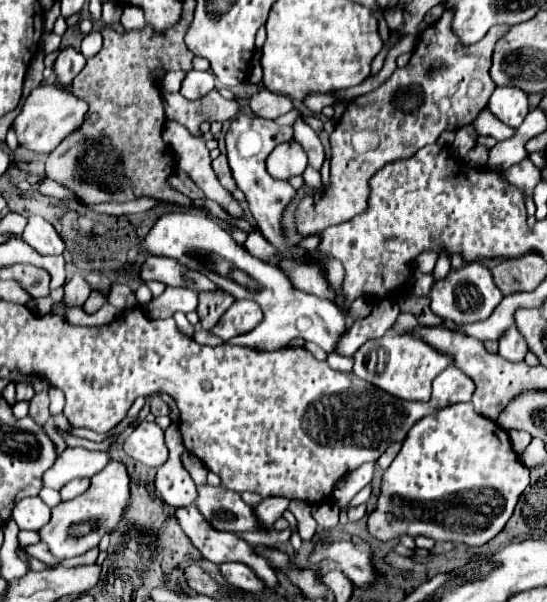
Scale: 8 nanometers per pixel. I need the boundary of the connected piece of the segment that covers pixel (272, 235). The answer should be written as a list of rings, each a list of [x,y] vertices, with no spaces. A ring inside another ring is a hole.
[[[242,113],[242,117],[236,117],[226,135],[224,135],[224,143],[226,143],[226,155],[228,155],[228,163],[232,169],[232,177],[238,185],[238,189],[244,193],[246,201],[248,201],[248,209],[252,213],[252,217],[256,219],[256,227],[260,229],[260,233],[276,247],[280,249],[280,253],[284,257],[310,257],[312,251],[302,251],[302,249],[294,249],[292,243],[284,243],[282,237],[282,229],[280,229],[280,217],[284,207],[288,205],[288,201],[294,197],[294,189],[288,185],[288,181],[278,181],[274,177],[270,177],[266,173],[266,157],[268,153],[280,145],[292,139],[292,129],[290,127],[280,127],[274,121],[268,119],[260,119],[254,117],[250,113]],[[240,137],[244,137],[246,141],[240,141]]]

